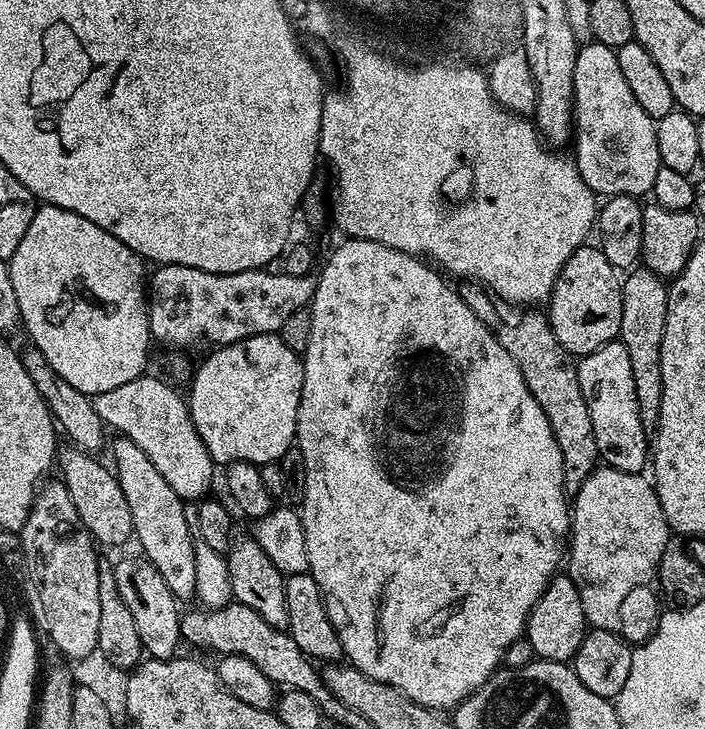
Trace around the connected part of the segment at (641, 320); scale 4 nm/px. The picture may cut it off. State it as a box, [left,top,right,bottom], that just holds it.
[618,266,669,434]

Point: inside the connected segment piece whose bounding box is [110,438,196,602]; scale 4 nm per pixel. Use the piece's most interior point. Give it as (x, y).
(167, 541)

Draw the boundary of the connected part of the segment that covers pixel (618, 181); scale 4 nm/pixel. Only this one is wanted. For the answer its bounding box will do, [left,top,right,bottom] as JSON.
[572,42,662,198]

